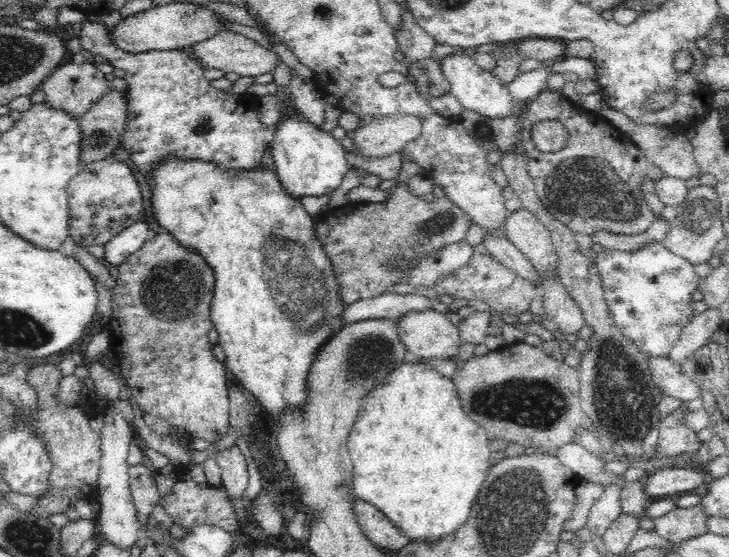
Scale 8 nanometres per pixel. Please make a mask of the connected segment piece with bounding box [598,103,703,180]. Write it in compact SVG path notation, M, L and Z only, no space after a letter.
M607 103L602 104L598 114L626 134L627 138L642 150L649 162L653 166L657 166L666 177L688 180L692 176L700 176L703 173L695 161L694 147L691 141L682 133L676 133L676 131L660 127L660 125L637 124L632 122L632 119L627 118L622 112L618 112L615 108L608 106Z

